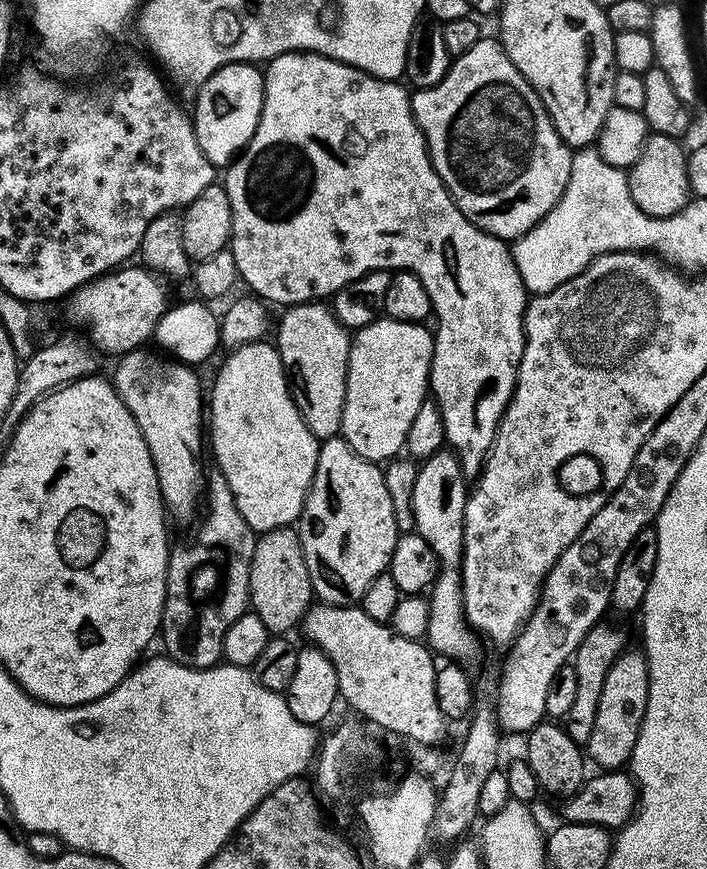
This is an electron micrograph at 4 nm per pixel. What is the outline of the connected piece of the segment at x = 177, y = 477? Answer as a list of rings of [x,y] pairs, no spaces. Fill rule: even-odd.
[[[148,351],[125,352],[119,357],[114,383],[126,410],[134,414],[142,438],[146,438],[165,509],[171,515],[184,516],[199,500],[201,503],[206,488],[206,471],[200,465],[200,447],[206,444],[206,398],[200,394],[195,367]]]

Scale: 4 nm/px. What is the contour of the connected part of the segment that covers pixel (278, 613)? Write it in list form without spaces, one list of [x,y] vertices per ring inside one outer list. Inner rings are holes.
[[[295,527],[279,528],[257,535],[254,558],[250,562],[248,602],[251,611],[262,618],[262,626],[266,626],[269,634],[288,634],[291,628],[301,627],[304,615],[314,603],[314,593],[300,534]]]

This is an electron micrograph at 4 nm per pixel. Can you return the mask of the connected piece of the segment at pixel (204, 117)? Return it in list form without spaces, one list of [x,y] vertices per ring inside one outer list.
[[[241,62],[222,66],[195,93],[194,123],[198,146],[214,166],[231,165],[244,151],[264,109],[264,73],[255,63]]]

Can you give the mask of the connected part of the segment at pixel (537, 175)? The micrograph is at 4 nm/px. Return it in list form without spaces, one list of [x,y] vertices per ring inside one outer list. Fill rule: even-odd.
[[[480,39],[471,50],[466,50],[466,54],[453,59],[452,67],[448,69],[447,74],[444,75],[438,86],[415,89],[411,93],[411,97],[412,113],[416,119],[416,125],[422,130],[425,142],[428,143],[428,153],[432,159],[434,170],[438,174],[438,178],[442,178],[446,190],[452,195],[452,201],[459,206],[462,214],[470,223],[478,226],[483,232],[489,232],[492,236],[499,236],[505,242],[515,242],[520,237],[527,235],[544,216],[548,216],[556,208],[556,204],[562,198],[562,194],[570,182],[573,149],[569,148],[565,140],[560,137],[543,100],[530,86],[528,79],[517,70],[514,62],[510,62],[510,58],[499,39]]]

